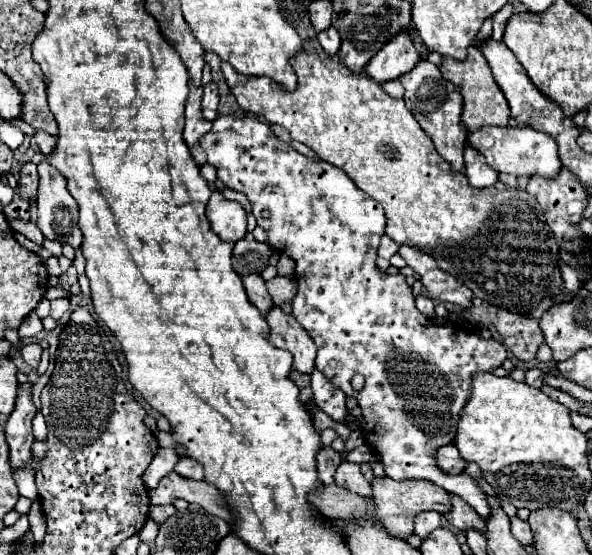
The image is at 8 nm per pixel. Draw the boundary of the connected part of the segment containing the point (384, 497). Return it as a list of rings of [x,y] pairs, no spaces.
[[[386,477],[374,479],[372,481],[372,493],[374,493],[374,503],[376,503],[376,515],[380,515],[380,521],[384,527],[388,527],[390,535],[396,535],[400,539],[406,539],[412,535],[412,519],[422,513],[422,511],[438,511],[440,514],[448,513],[452,509],[450,495],[442,489],[436,487],[434,483],[428,481],[408,481],[408,483],[396,483]]]

